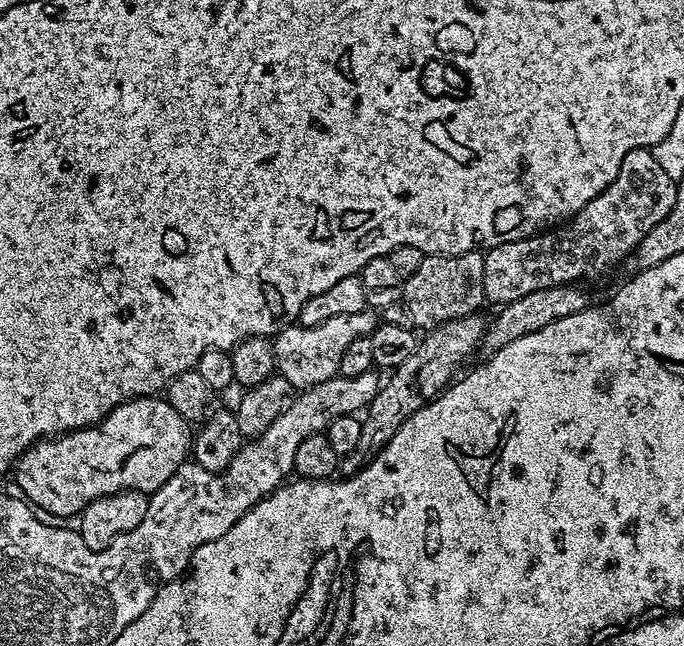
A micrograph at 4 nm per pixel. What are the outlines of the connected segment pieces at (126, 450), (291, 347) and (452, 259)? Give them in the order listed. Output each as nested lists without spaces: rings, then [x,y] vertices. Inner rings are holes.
[[[139,396],[136,400],[119,404],[107,418],[90,428],[79,428],[77,432],[65,432],[55,438],[36,441],[14,465],[16,484],[20,487],[18,492],[33,509],[54,514],[57,522],[68,522],[64,520],[83,516],[88,506],[103,496],[115,492],[157,492],[189,459],[193,439],[189,421],[182,419],[167,399]]]
[[[372,310],[358,314],[338,314],[338,318],[328,318],[318,326],[302,326],[299,322],[289,324],[277,332],[271,341],[275,371],[282,378],[286,378],[293,389],[303,390],[318,386],[318,382],[326,382],[338,375],[346,346],[358,342],[358,338],[372,335],[377,325],[377,313]]]
[[[477,250],[457,256],[425,255],[422,266],[404,281],[406,307],[414,317],[417,329],[431,330],[454,318],[466,318],[485,307],[484,252]]]

